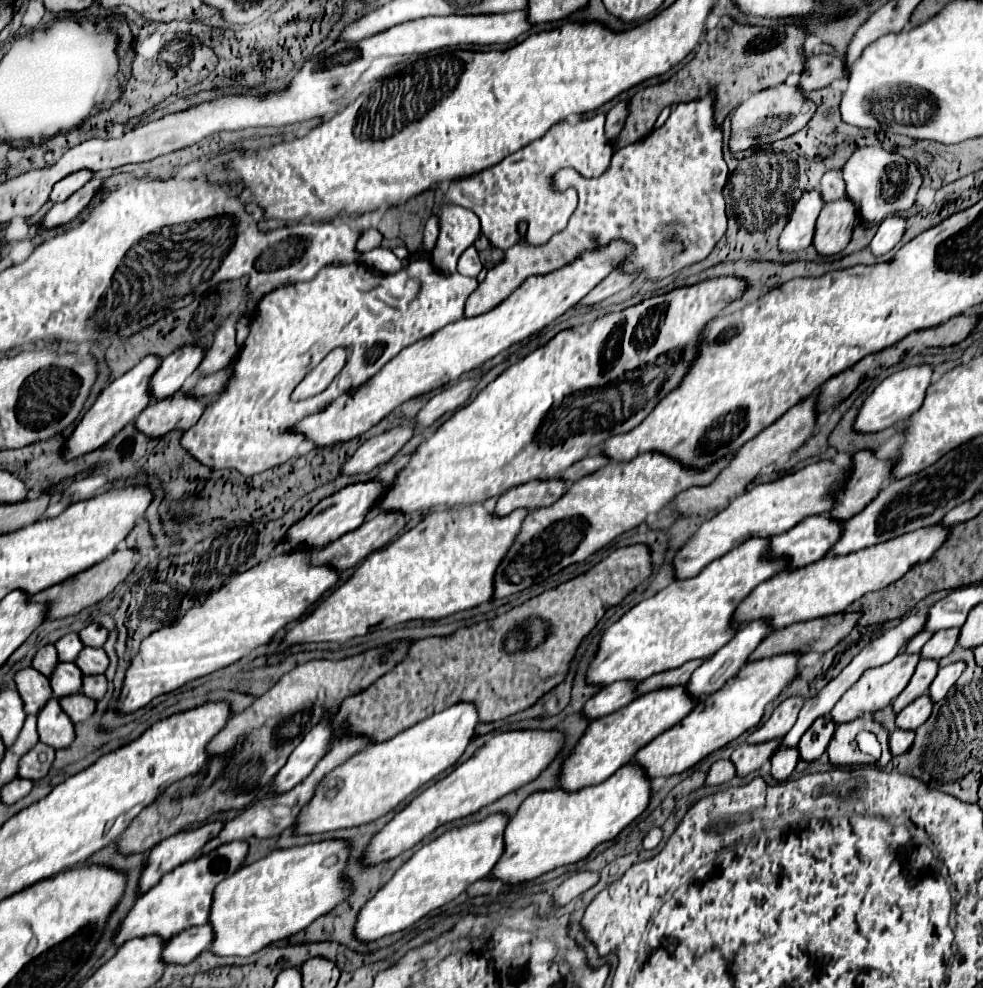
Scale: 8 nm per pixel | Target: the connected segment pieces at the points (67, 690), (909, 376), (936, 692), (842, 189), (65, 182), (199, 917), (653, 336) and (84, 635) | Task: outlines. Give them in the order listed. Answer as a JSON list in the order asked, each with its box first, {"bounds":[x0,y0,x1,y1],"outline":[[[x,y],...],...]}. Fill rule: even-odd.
[{"bounds":[50,663,82,699],"outline":[[[60,663],[50,677],[54,697],[60,699],[82,691],[82,677],[82,671],[74,663]]]},{"bounds":[854,363,932,433],"outline":[[[926,363],[904,367],[896,373],[892,373],[864,401],[864,405],[856,417],[854,429],[860,433],[870,433],[870,431],[882,431],[900,421],[906,421],[906,417],[910,417],[910,413],[916,413],[918,405],[922,405],[922,397],[926,397],[926,389],[930,387],[930,383],[932,383],[932,367]]]},{"bounds":[928,661,964,703],"outline":[[[958,661],[958,663],[952,663],[952,665],[946,665],[946,667],[940,667],[938,669],[938,675],[936,679],[932,681],[928,693],[930,693],[930,699],[936,703],[940,701],[942,697],[946,697],[946,693],[954,687],[954,683],[958,681],[958,677],[962,675],[964,671],[964,661]]]},{"bounds":[820,169,846,201],"outline":[[[832,169],[822,177],[820,193],[822,193],[824,201],[836,201],[836,199],[846,195],[846,183],[842,181],[842,171],[840,169]]]},{"bounds":[50,171,94,203],"outline":[[[78,171],[78,173],[72,173],[70,177],[64,177],[62,181],[58,181],[58,185],[54,185],[54,189],[50,193],[50,201],[54,201],[54,203],[66,201],[72,193],[76,193],[80,187],[84,187],[92,177],[94,177],[94,173],[90,173],[90,171]]]},{"bounds":[114,841,248,945],"outline":[[[232,841],[232,843],[224,843],[216,849],[212,849],[210,853],[204,853],[204,855],[176,867],[172,873],[162,877],[162,881],[158,885],[154,885],[148,893],[144,893],[136,901],[136,905],[132,907],[132,911],[128,913],[128,917],[116,931],[114,943],[122,945],[128,939],[146,937],[152,933],[160,935],[162,939],[172,939],[176,933],[180,933],[188,927],[208,923],[216,885],[220,881],[224,881],[226,877],[234,875],[244,865],[246,855],[248,855],[248,843]]]},{"bounds":[378,275,746,513],"outline":[[[734,275],[718,277],[717,279],[700,281],[696,285],[678,287],[678,289],[672,289],[668,293],[648,297],[640,305],[632,305],[632,307],[626,307],[622,311],[614,311],[614,313],[602,315],[602,317],[598,317],[590,325],[590,329],[584,335],[580,335],[576,329],[564,329],[564,331],[560,331],[544,347],[538,347],[534,353],[530,353],[528,357],[524,357],[522,361],[518,361],[516,365],[512,365],[510,369],[506,369],[496,381],[492,381],[490,385],[486,385],[470,405],[464,405],[462,409],[458,409],[454,413],[454,417],[450,417],[428,441],[424,441],[416,449],[416,455],[410,459],[410,463],[398,473],[398,477],[390,485],[388,493],[378,503],[378,509],[412,513],[412,511],[418,511],[418,509],[430,509],[430,507],[444,505],[444,503],[446,505],[458,505],[458,503],[474,505],[474,503],[484,503],[490,497],[498,497],[506,489],[522,485],[522,483],[528,483],[532,479],[550,479],[550,477],[562,475],[570,465],[574,465],[582,457],[590,455],[592,449],[596,449],[598,445],[602,445],[608,437],[614,437],[614,435],[620,435],[620,433],[628,433],[630,429],[634,429],[636,425],[640,425],[652,413],[652,409],[658,405],[658,401],[662,401],[662,397],[666,397],[668,393],[672,393],[674,389],[678,389],[678,385],[684,381],[686,373],[690,371],[690,365],[694,363],[694,359],[700,353],[700,339],[702,339],[702,333],[704,333],[708,321],[714,319],[717,312],[722,311],[729,303],[740,299],[744,295],[744,291],[746,291],[746,281],[742,281],[742,279],[734,277]]]},{"bounds":[80,623,108,647],"outline":[[[92,623],[80,631],[80,641],[86,647],[102,647],[106,643],[106,639],[108,639],[108,631],[106,631],[106,627],[102,627],[98,623]]]}]

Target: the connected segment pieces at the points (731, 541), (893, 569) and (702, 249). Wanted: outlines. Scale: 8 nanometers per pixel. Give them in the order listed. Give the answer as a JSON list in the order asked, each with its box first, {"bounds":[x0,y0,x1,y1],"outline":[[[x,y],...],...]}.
[{"bounds":[674,459,846,579],"outline":[[[824,459],[818,463],[812,463],[808,467],[802,467],[800,471],[788,473],[776,481],[770,483],[760,483],[754,489],[746,491],[742,497],[736,497],[724,511],[720,511],[718,515],[714,515],[712,519],[704,521],[700,525],[700,529],[692,535],[692,539],[688,543],[684,543],[684,547],[678,551],[678,555],[674,557],[674,567],[676,567],[676,577],[684,579],[684,577],[694,577],[700,569],[704,569],[708,563],[712,563],[714,559],[726,555],[728,551],[732,551],[734,547],[738,547],[742,541],[746,541],[748,537],[772,537],[772,535],[780,535],[786,533],[788,529],[792,529],[796,523],[800,523],[804,517],[808,515],[818,515],[818,513],[830,513],[830,505],[834,505],[834,501],[830,501],[830,497],[826,497],[826,489],[830,489],[830,485],[834,485],[834,481],[838,481],[838,477],[842,477],[842,469],[846,469],[846,465],[842,467],[838,461],[834,459]]]},{"bounds":[734,525,950,629],"outline":[[[928,525],[926,529],[906,533],[906,537],[896,537],[894,541],[884,541],[874,547],[854,551],[850,555],[828,553],[826,557],[818,559],[818,563],[814,561],[806,567],[782,569],[778,577],[770,577],[770,581],[758,585],[758,589],[754,589],[754,593],[750,593],[750,597],[746,597],[742,605],[738,605],[738,613],[734,613],[734,619],[746,625],[754,619],[770,617],[774,629],[782,629],[798,621],[810,621],[822,615],[840,613],[862,595],[888,587],[904,573],[908,573],[910,567],[934,555],[946,539],[946,533],[950,533],[950,529],[938,529],[938,525]]]},{"bounds":[464,93,728,317],"outline":[[[708,93],[698,101],[688,101],[674,107],[674,111],[670,113],[670,117],[662,127],[654,129],[642,141],[616,149],[610,167],[596,179],[586,179],[578,175],[574,169],[560,169],[558,177],[553,178],[556,188],[565,191],[569,187],[576,187],[580,195],[578,209],[572,213],[568,227],[562,233],[556,233],[544,245],[532,247],[528,243],[516,243],[514,247],[510,247],[506,251],[504,261],[498,263],[494,269],[490,269],[486,279],[478,285],[478,289],[470,293],[466,301],[464,317],[474,317],[490,311],[494,305],[504,301],[514,289],[518,289],[528,275],[550,273],[574,261],[574,257],[578,257],[582,251],[606,245],[610,239],[630,241],[634,245],[634,253],[622,265],[628,271],[640,271],[650,279],[668,277],[680,271],[682,267],[708,257],[726,231],[726,201],[722,189],[728,179],[728,165],[724,161],[724,151],[722,151],[724,135],[720,125],[716,125],[714,119],[716,109],[712,99],[714,93]]]}]

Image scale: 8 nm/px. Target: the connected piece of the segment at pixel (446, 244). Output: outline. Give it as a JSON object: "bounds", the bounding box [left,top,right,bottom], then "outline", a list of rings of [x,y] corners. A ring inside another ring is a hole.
{"bounds":[432,205,478,273],"outline":[[[440,205],[440,237],[432,249],[432,265],[442,273],[456,273],[458,257],[478,239],[478,217],[470,209]]]}

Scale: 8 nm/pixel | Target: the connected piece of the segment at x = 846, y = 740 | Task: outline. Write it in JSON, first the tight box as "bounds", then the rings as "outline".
{"bounds":[828,717,884,765],"outline":[[[858,717],[850,723],[842,723],[838,725],[830,745],[828,745],[828,755],[830,755],[830,763],[832,765],[862,765],[862,763],[876,763],[876,759],[872,759],[870,755],[864,755],[854,737],[858,731],[868,729],[868,731],[884,731],[884,727],[880,723],[876,723],[872,717]]]}

